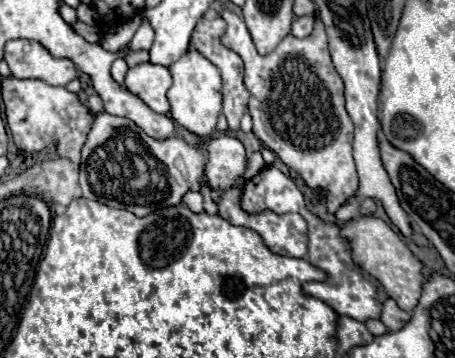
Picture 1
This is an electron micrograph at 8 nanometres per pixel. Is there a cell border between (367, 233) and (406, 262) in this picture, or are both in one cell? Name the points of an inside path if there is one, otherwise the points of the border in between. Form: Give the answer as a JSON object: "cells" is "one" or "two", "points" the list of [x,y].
{"cells":"one","points":[[383,253]]}

